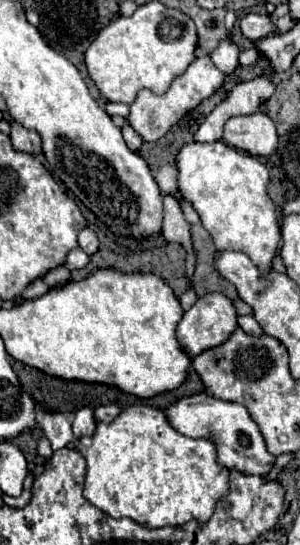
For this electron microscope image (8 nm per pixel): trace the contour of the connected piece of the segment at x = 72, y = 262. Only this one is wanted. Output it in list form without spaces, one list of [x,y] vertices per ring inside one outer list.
[[[74,248],[70,254],[68,254],[68,258],[66,258],[66,268],[70,268],[70,270],[76,270],[76,268],[84,268],[86,264],[88,264],[88,256],[80,250],[80,248]]]

